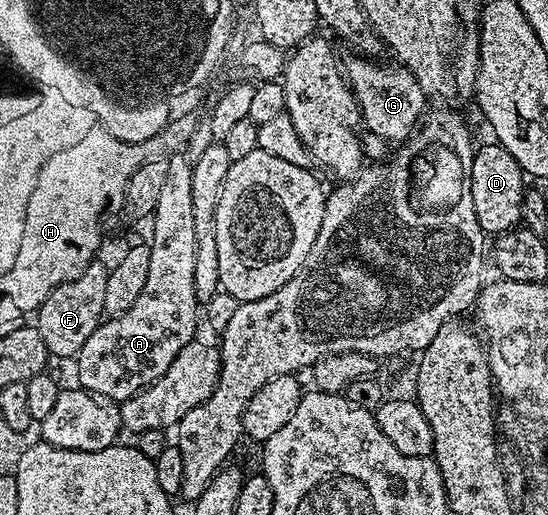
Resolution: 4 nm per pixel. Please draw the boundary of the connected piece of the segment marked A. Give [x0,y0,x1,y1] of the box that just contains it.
[74,155,198,402]

